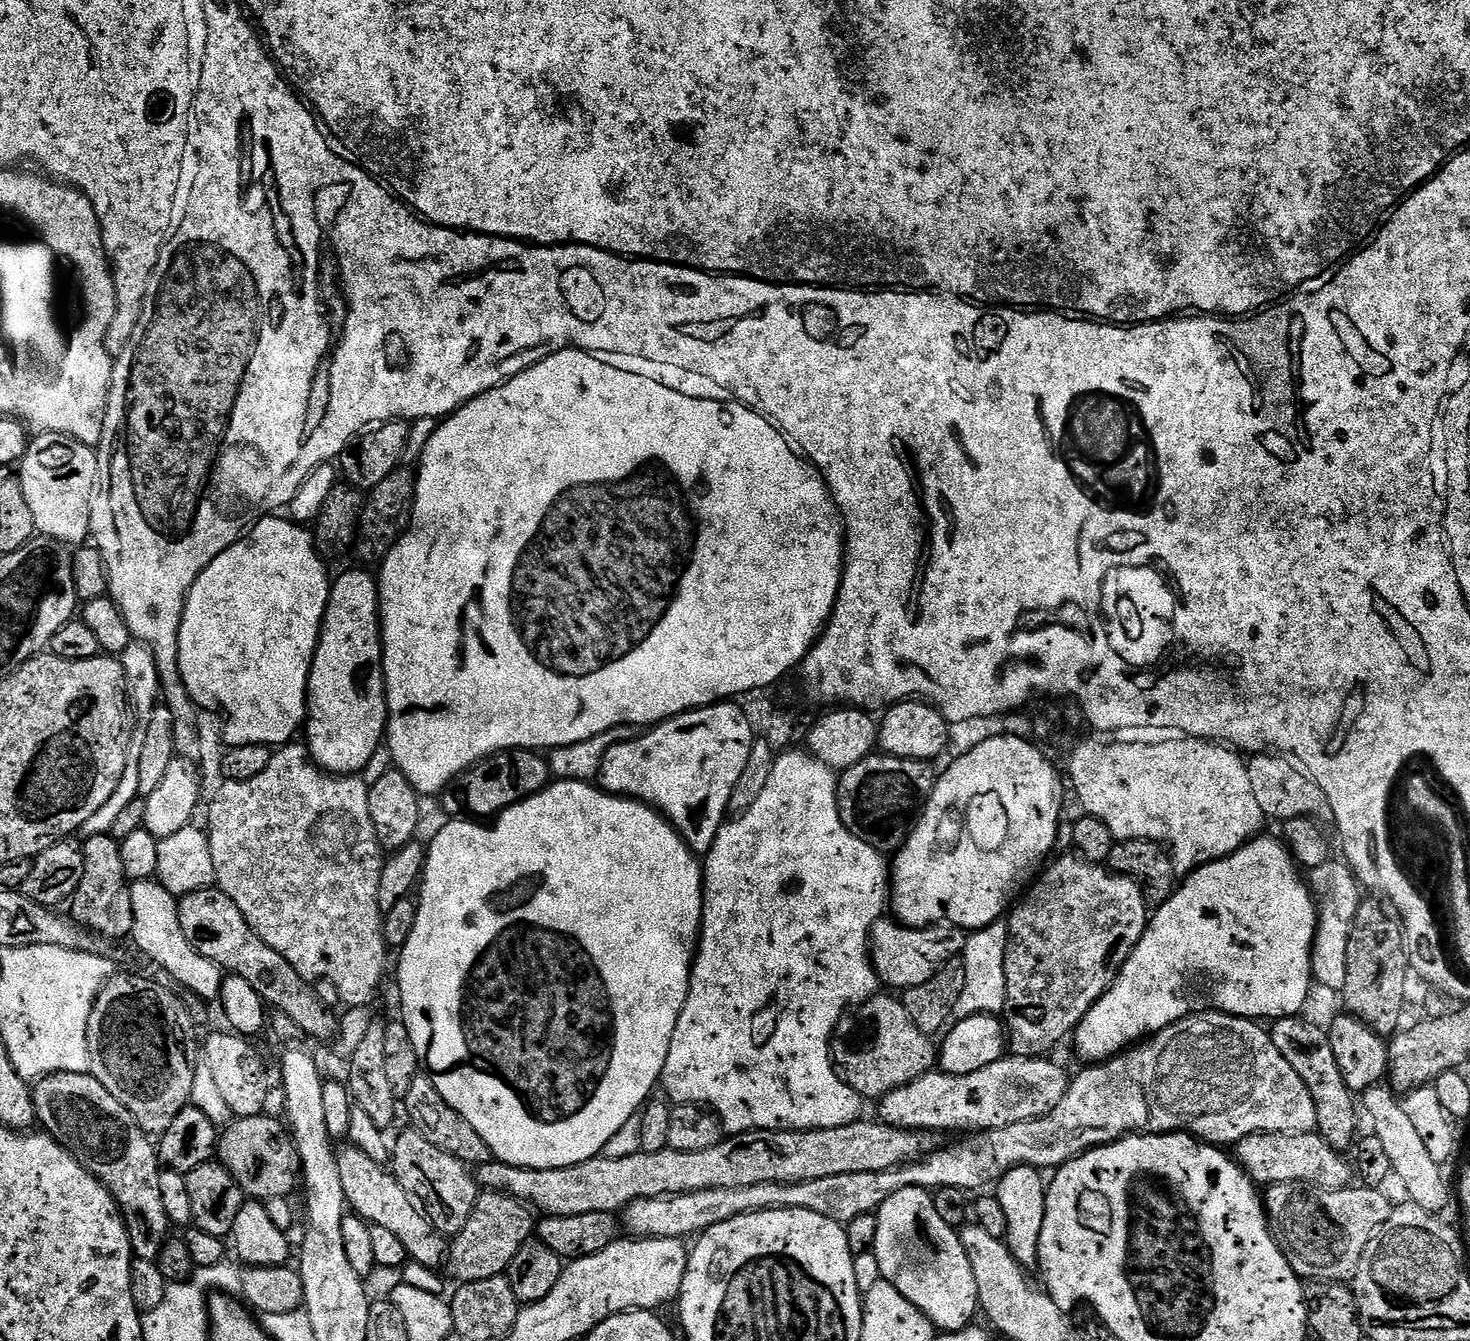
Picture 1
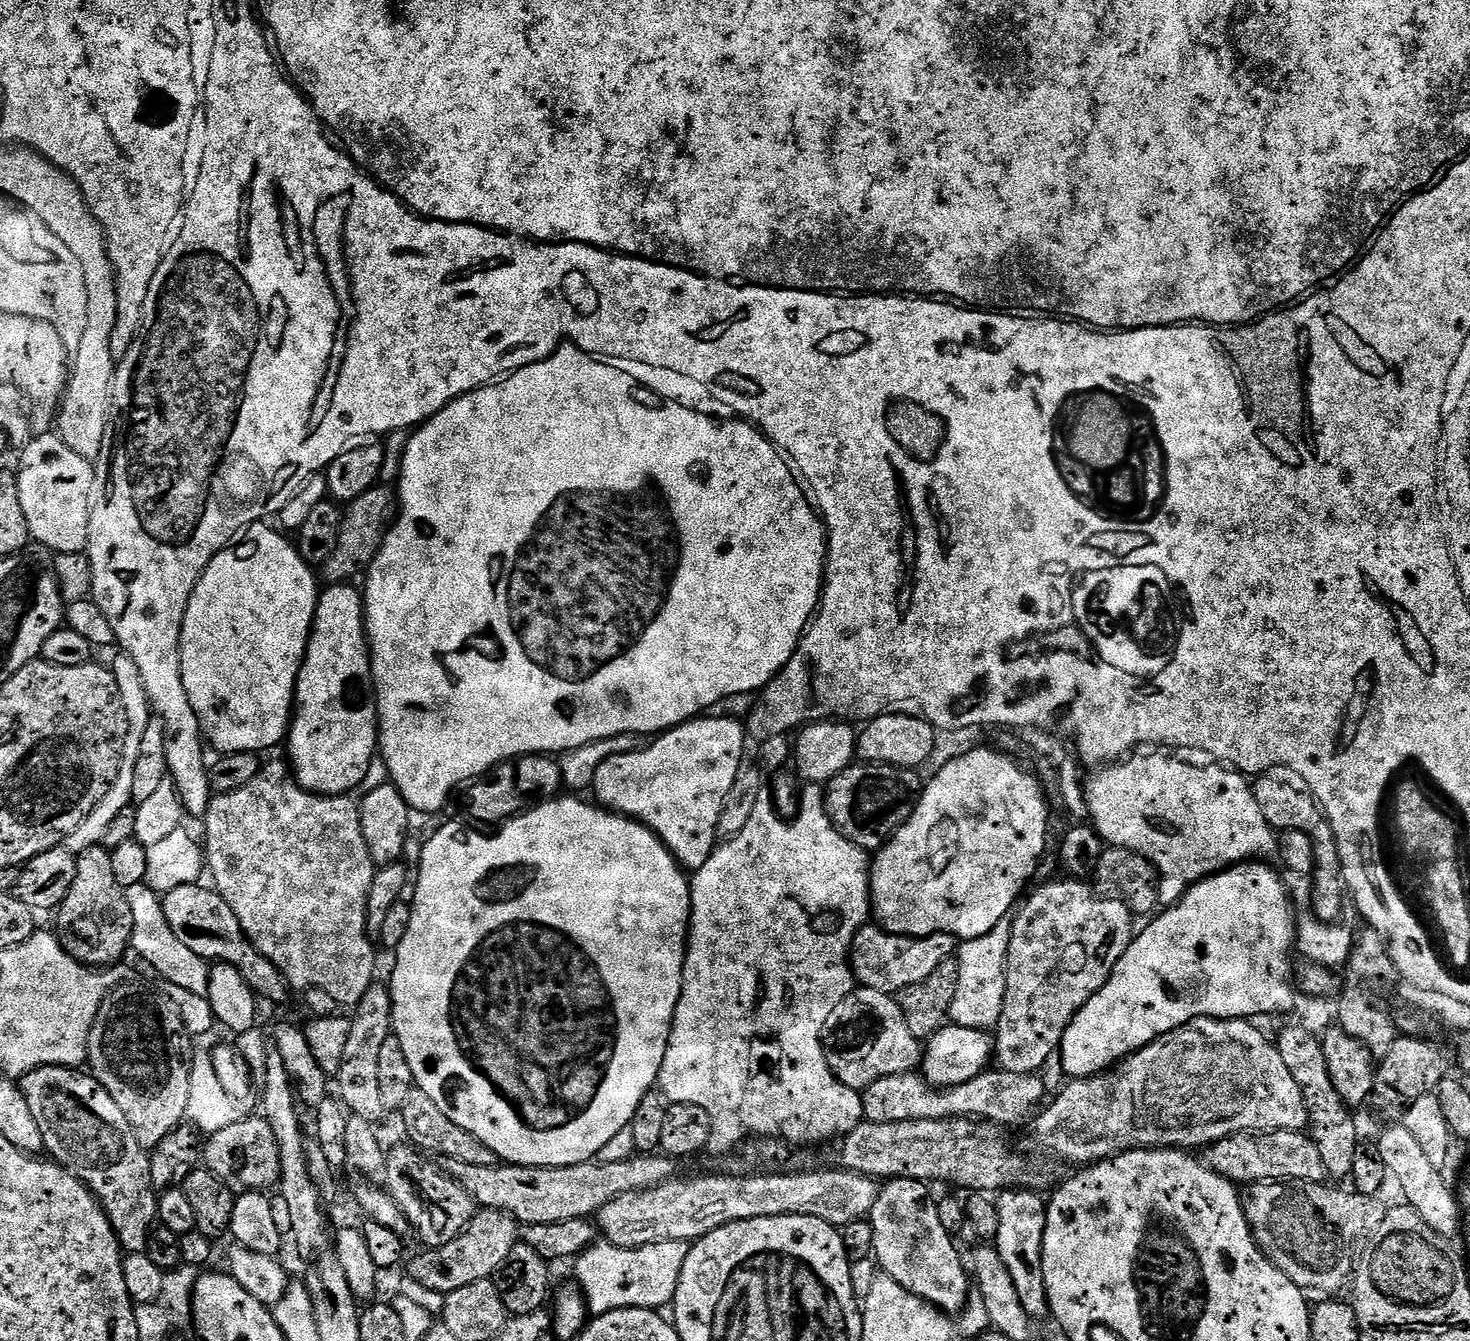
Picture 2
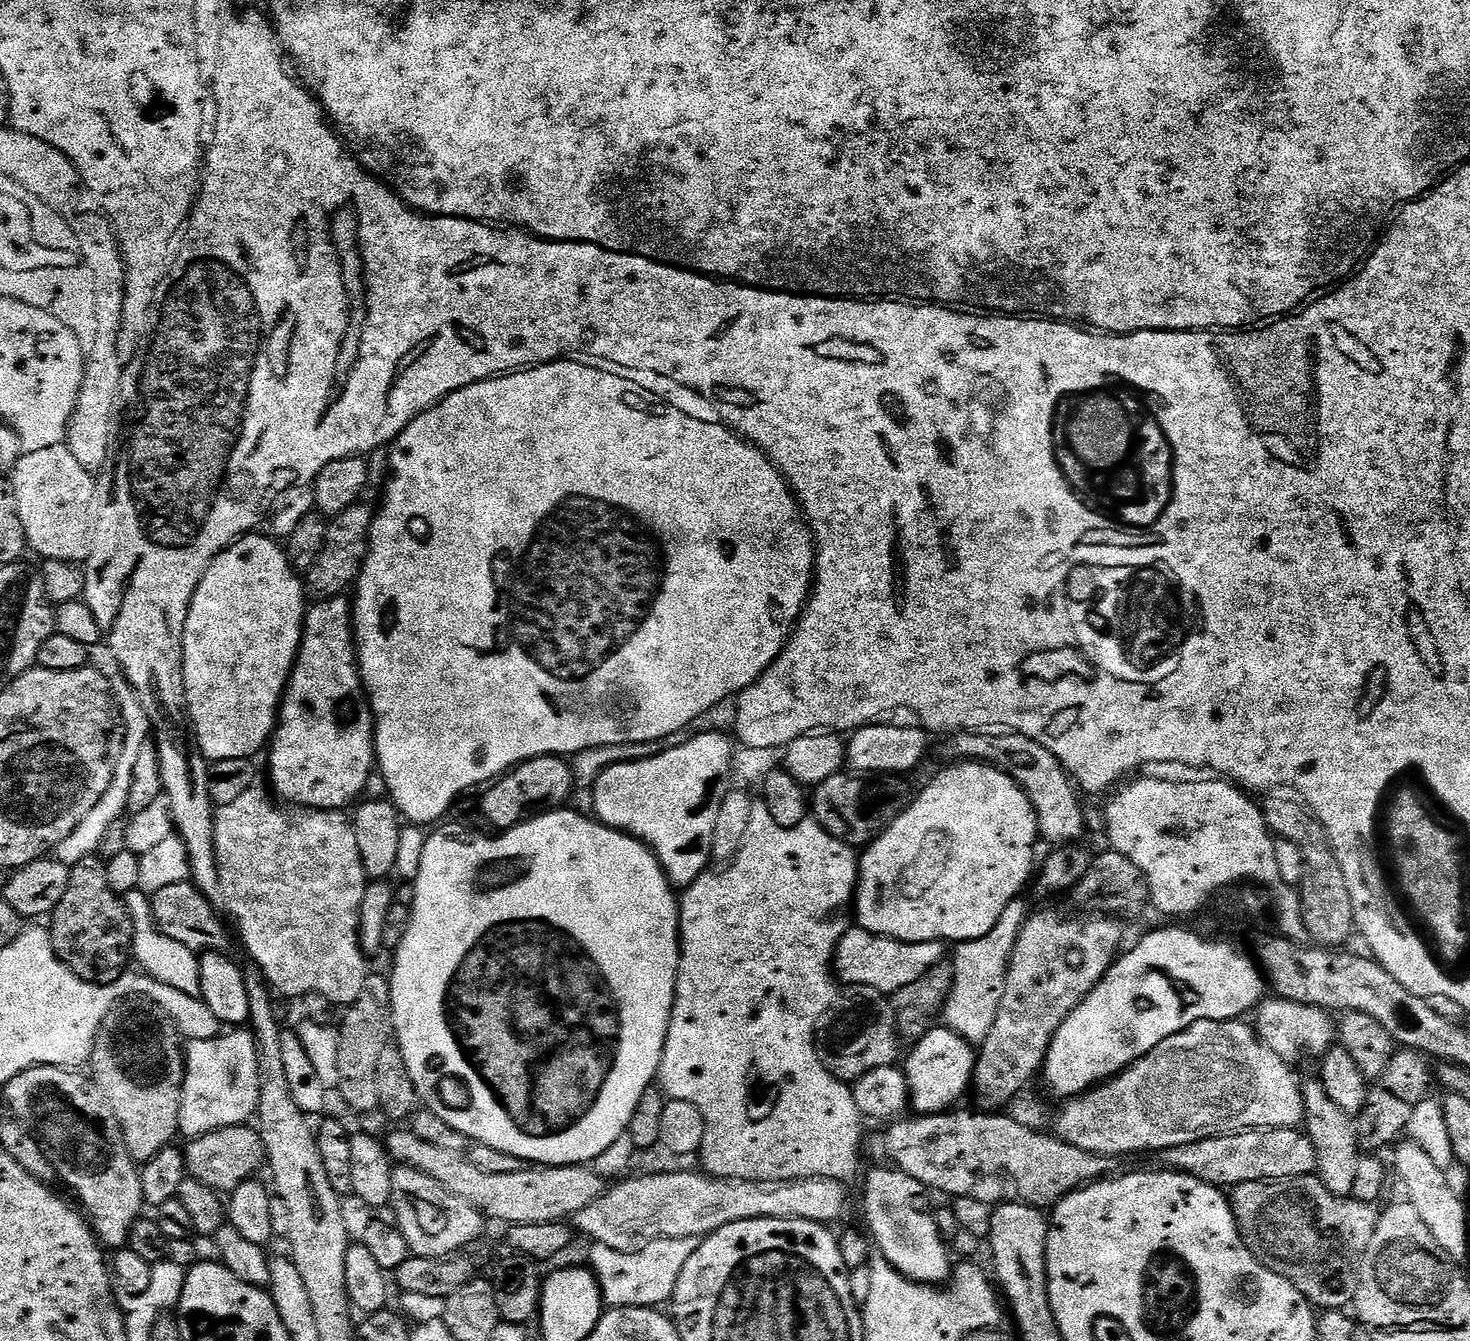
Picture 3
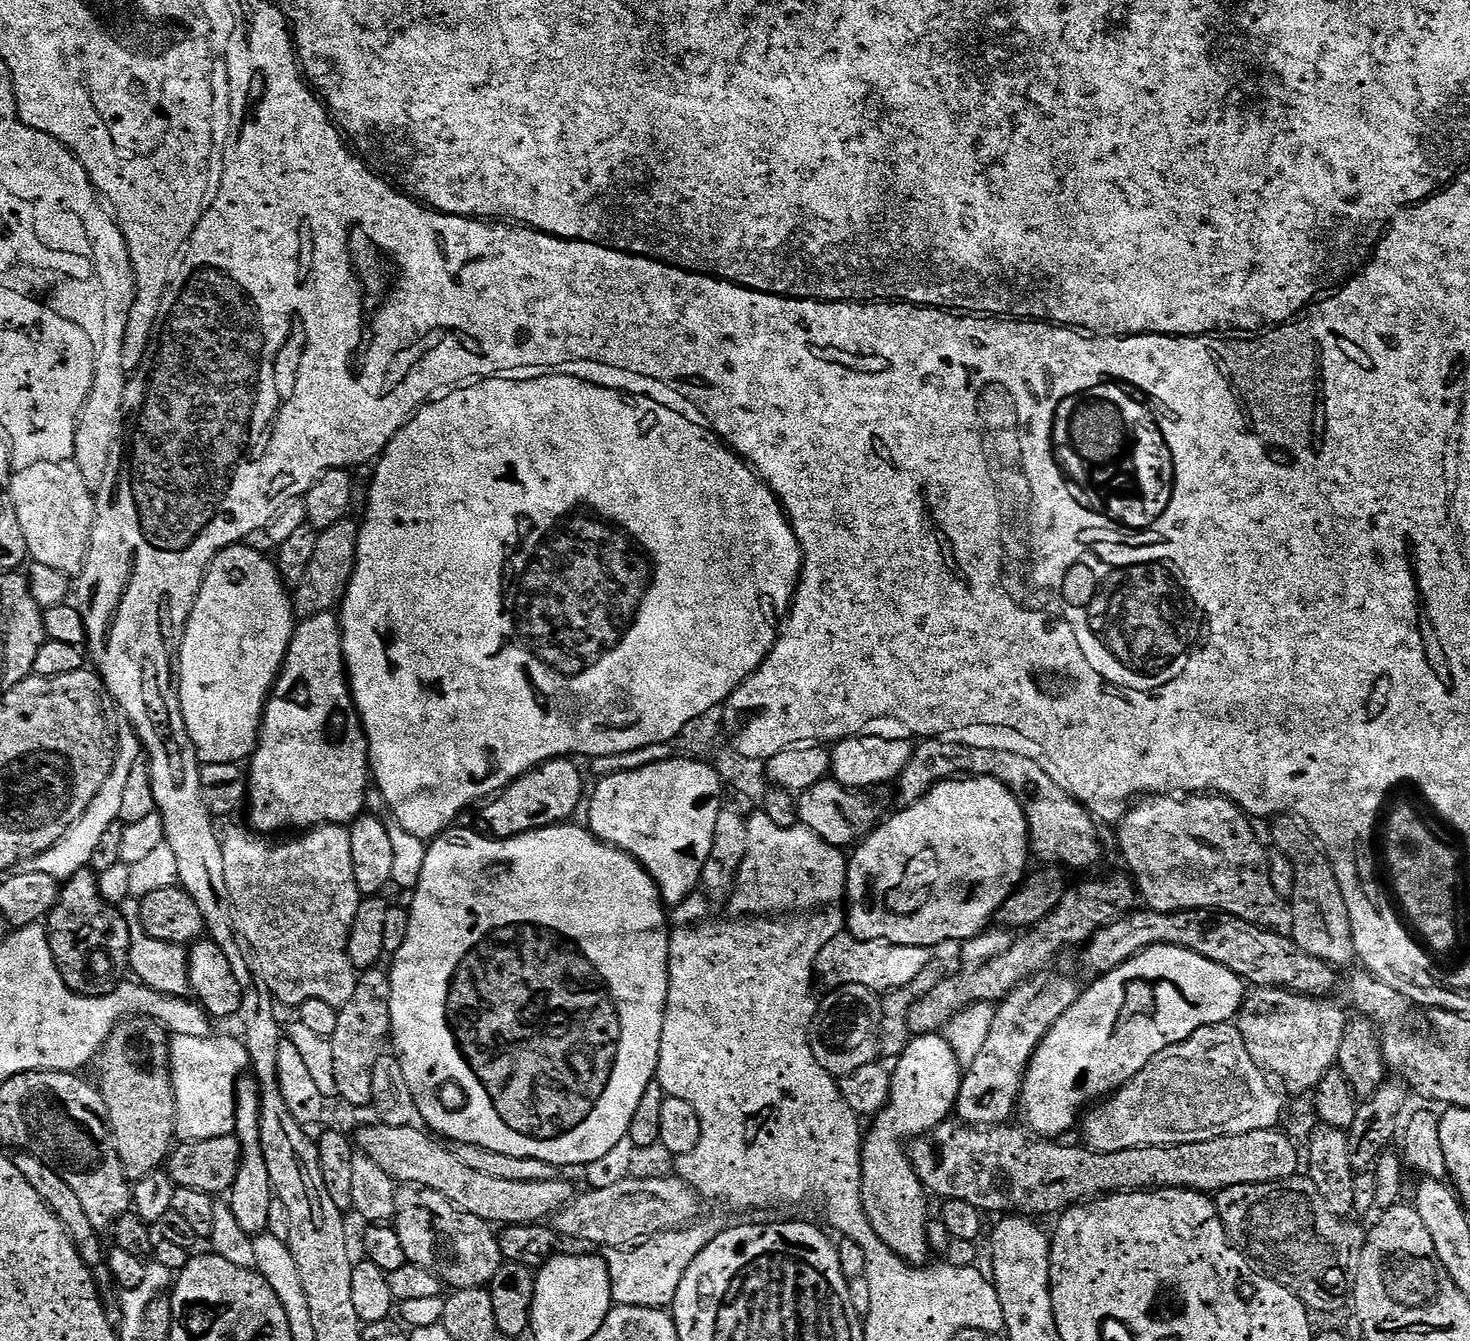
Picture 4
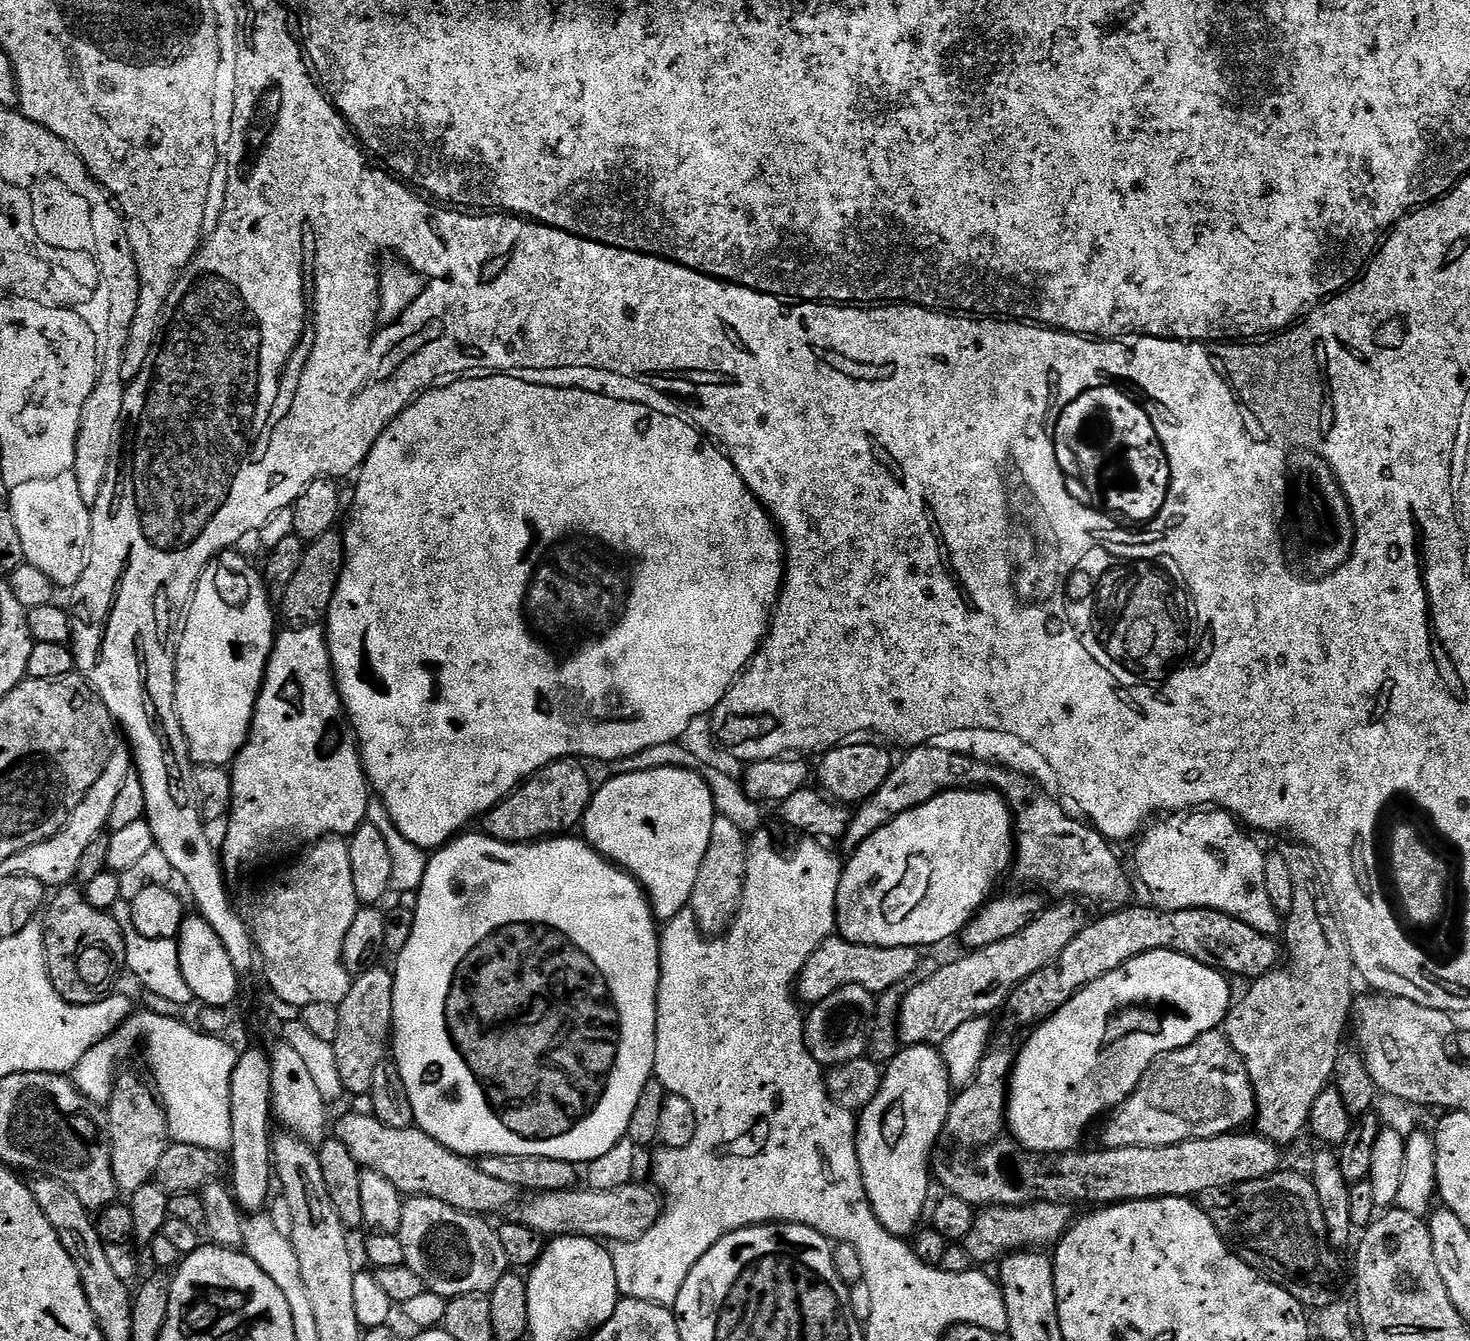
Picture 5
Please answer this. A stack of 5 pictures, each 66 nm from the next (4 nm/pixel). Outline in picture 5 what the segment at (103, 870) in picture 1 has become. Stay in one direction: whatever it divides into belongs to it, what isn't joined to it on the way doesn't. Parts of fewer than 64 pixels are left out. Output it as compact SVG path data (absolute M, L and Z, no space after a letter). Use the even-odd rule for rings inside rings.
M65 886L51 897L42 916L44 949L54 990L67 1004L97 1004L113 991L126 958L126 942L111 912L95 908L76 886Z

